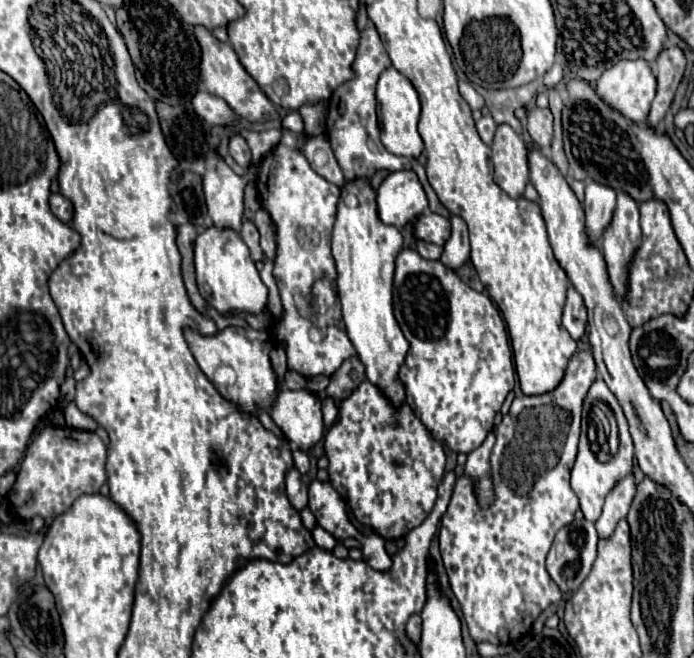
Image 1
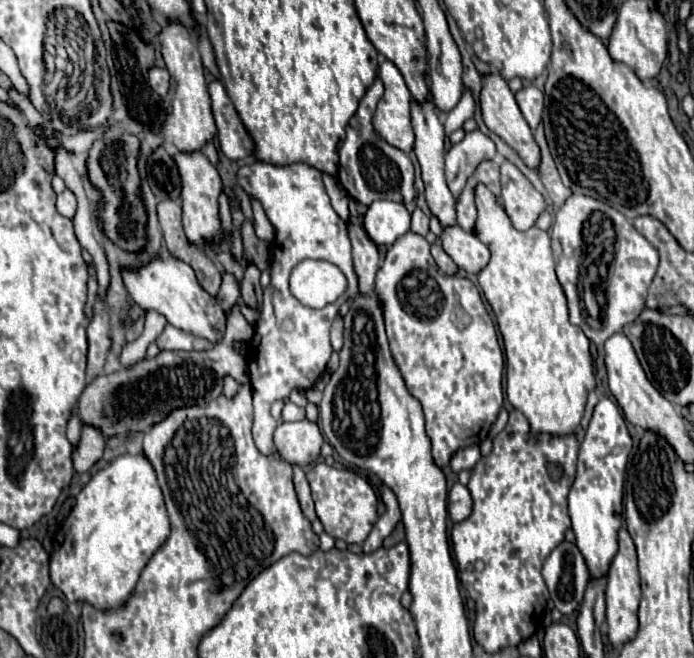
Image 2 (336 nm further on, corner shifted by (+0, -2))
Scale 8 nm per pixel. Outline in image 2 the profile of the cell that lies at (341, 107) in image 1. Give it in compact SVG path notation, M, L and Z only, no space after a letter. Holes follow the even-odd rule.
M376 78L370 90L364 94L358 112L350 120L346 128L346 138L340 148L340 172L338 182L344 186L348 196L358 200L364 206L370 206L376 200L394 200L394 202L412 202L416 196L414 190L414 166L406 152L390 146L372 126L372 116L376 112L376 104L382 98L382 80Z

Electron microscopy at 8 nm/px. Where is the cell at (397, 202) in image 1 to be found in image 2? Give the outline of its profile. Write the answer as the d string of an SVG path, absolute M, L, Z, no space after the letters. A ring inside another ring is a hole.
M372 202L364 214L364 230L376 244L394 244L410 230L410 212L402 202Z

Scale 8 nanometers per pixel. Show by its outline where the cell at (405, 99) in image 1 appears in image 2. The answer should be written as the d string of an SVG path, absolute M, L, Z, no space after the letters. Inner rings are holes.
M386 60L380 66L378 76L384 82L384 96L374 114L374 128L390 146L396 146L408 154L414 146L414 130L410 124L412 94L400 70L392 62Z

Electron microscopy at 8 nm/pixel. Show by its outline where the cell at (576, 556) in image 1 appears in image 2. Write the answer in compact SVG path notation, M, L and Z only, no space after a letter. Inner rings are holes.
M564 540L560 546L556 546L544 562L542 576L554 606L562 614L576 612L588 586L586 564L582 562L582 554L578 554L576 544Z

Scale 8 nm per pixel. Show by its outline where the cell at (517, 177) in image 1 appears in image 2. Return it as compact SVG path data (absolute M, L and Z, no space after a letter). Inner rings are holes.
M510 162L502 164L502 196L500 202L516 230L530 230L538 216L546 210L542 194L530 180Z

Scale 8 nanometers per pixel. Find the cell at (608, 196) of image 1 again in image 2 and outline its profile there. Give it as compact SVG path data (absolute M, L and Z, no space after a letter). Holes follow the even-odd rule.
M582 194L570 196L566 204L556 212L550 236L556 260L556 276L568 300L570 322L580 326L588 340L600 348L602 342L610 338L610 334L620 332L626 324L634 322L648 308L646 294L658 268L658 252L624 214L620 214L602 200Z

